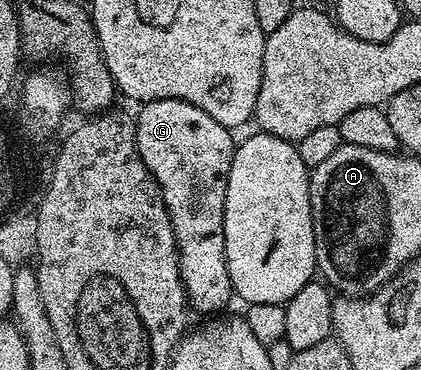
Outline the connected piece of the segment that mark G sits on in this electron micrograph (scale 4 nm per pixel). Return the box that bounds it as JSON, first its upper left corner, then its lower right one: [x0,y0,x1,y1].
[135,99,234,313]

